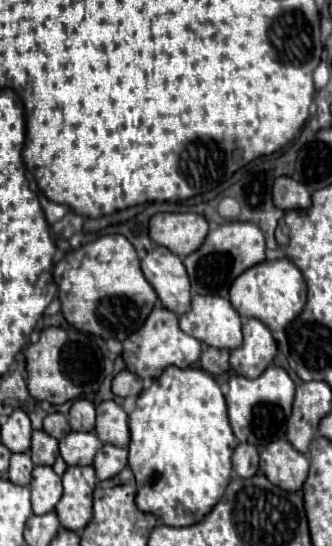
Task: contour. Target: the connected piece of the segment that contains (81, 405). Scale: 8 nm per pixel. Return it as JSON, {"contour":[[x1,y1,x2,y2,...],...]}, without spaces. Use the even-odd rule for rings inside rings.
{"contour":[[75,400,69,410,71,430,93,432,95,430,95,406,89,400]]}

